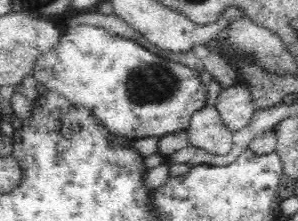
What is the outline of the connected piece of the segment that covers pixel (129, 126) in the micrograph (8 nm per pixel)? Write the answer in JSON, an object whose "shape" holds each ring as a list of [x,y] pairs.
{"shape":[[[73,26],[63,36],[57,48],[43,54],[31,74],[39,88],[49,88],[61,94],[69,104],[85,108],[93,118],[101,122],[103,128],[107,128],[111,134],[121,138],[149,138],[149,136],[167,136],[173,132],[185,132],[191,124],[191,118],[195,112],[199,112],[205,106],[205,90],[207,86],[201,84],[201,74],[183,66],[183,64],[171,64],[165,62],[165,58],[159,58],[151,54],[141,44],[127,40],[123,36],[117,36],[105,28],[97,26]]]}

